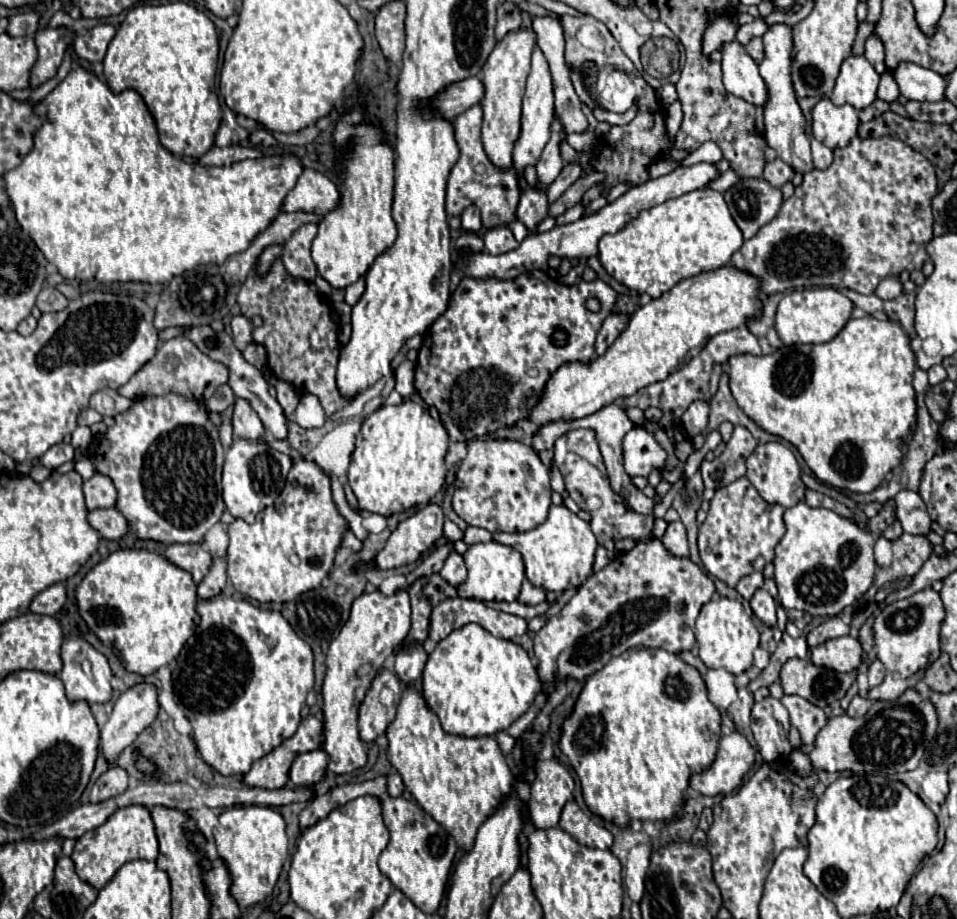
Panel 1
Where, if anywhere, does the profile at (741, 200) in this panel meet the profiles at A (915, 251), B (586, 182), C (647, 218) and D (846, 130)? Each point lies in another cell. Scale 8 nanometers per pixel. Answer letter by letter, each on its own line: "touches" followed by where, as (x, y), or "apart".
A: touches (767, 222)
B: apart
C: touches (732, 217)
D: apart

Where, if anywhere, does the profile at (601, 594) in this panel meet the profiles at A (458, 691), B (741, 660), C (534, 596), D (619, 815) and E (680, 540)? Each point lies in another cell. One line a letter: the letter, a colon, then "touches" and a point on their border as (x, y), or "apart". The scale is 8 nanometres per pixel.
A: touches (539, 678)
B: touches (697, 618)
C: apart
D: touches (634, 647)
E: touches (672, 553)

